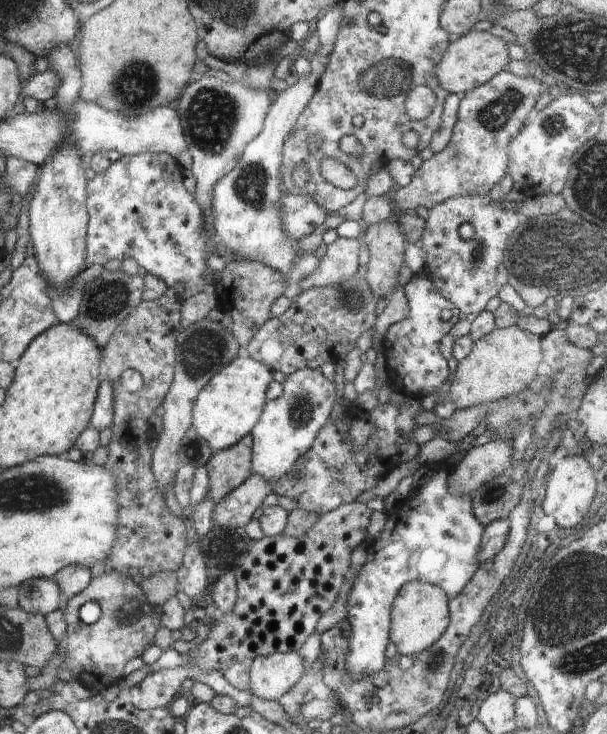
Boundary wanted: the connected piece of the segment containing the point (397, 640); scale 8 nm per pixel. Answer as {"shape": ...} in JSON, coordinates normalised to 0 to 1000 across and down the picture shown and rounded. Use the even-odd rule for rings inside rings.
{"shape":[[[669,793],[656,805],[643,831],[643,872],[652,880],[654,894],[682,895],[689,888],[712,880],[735,858],[741,847],[740,813],[725,798],[692,793]]]}

